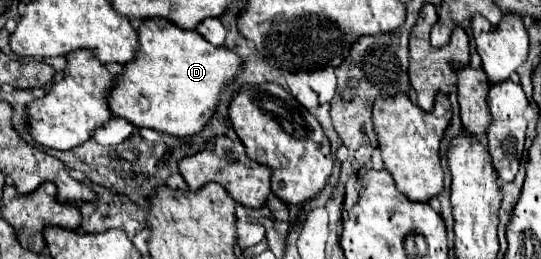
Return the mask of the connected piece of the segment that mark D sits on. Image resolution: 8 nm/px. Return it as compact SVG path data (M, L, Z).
M163 18L145 20L137 32L141 44L139 56L131 64L125 64L125 72L117 76L117 86L111 88L111 110L115 110L115 116L125 118L139 128L153 128L177 138L199 134L217 112L221 94L233 84L235 74L243 66L243 58L227 48L213 46L197 30L187 32Z

